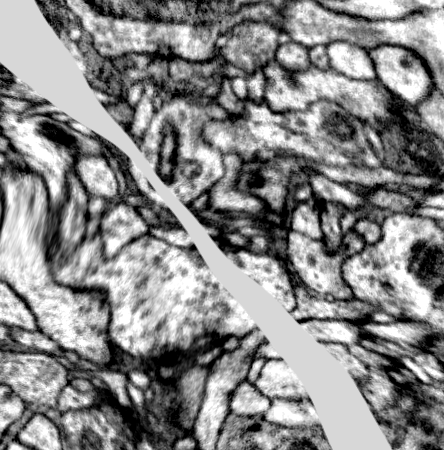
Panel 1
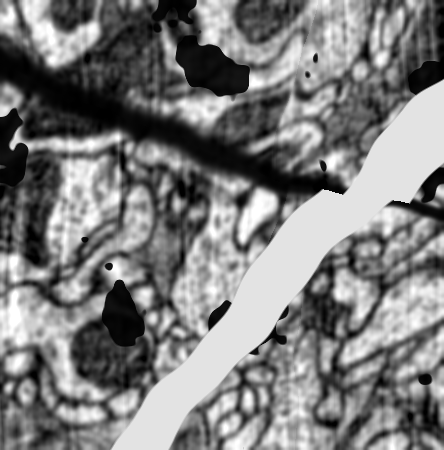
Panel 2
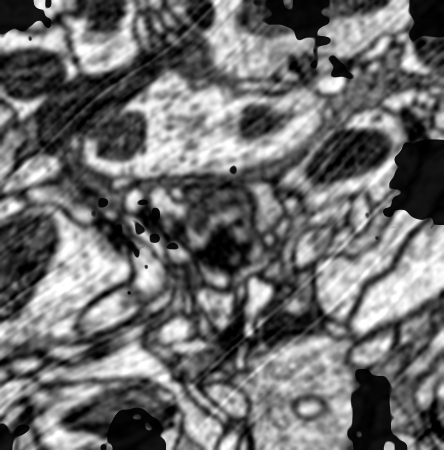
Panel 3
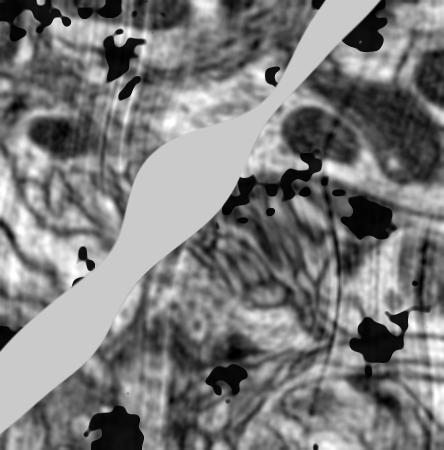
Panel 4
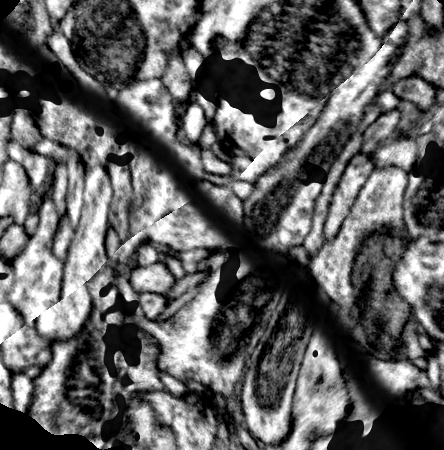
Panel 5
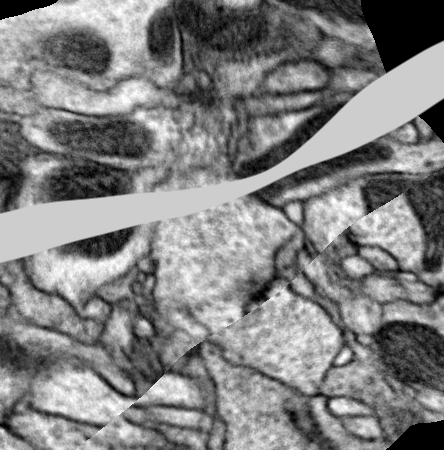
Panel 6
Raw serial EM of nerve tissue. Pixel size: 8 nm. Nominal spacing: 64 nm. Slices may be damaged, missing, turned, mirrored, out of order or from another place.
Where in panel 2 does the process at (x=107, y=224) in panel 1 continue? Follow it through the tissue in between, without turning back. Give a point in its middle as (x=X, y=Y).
(x=320, y=283)

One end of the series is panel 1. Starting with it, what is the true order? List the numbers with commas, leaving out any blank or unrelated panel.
1, 4, 3, 2, 6, 5

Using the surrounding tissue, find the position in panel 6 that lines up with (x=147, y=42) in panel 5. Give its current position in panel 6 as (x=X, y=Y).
(x=425, y=325)

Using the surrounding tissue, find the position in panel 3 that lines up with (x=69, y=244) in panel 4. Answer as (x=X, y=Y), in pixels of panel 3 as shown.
(x=349, y=265)

